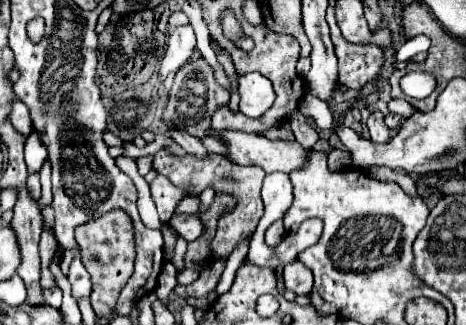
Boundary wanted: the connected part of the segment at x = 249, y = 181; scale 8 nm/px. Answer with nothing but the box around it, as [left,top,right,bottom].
[153,150,265,260]

